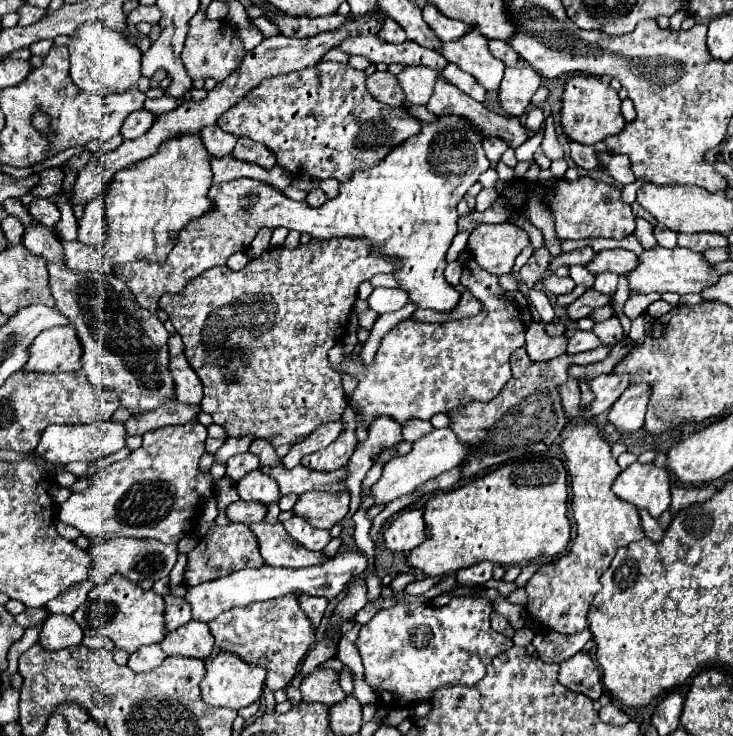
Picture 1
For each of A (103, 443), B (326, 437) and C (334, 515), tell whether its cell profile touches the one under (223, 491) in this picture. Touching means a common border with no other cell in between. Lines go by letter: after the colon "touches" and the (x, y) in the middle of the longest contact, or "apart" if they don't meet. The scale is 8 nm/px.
A: apart
B: apart
C: apart

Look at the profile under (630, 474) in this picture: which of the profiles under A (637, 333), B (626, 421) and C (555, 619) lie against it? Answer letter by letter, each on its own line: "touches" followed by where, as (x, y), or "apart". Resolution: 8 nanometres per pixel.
A: apart
B: apart
C: touches (619, 497)

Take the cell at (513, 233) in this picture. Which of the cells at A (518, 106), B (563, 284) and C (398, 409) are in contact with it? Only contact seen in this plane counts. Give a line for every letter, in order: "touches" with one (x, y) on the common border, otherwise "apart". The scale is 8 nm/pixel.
A: apart
B: apart
C: touches (484, 268)

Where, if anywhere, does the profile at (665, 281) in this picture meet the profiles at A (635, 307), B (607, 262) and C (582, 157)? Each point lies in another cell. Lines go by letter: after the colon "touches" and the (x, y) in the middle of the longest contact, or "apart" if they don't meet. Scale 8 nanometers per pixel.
A: touches (647, 293)
B: touches (635, 266)
C: apart

